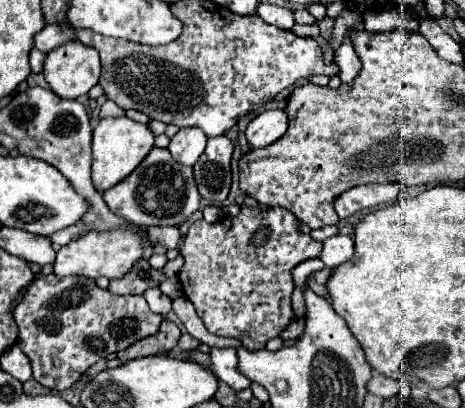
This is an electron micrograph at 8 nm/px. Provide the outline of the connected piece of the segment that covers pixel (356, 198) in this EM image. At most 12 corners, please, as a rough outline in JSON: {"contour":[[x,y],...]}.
{"contour":[[364,184],[334,200],[340,218],[394,202],[400,184]]}

